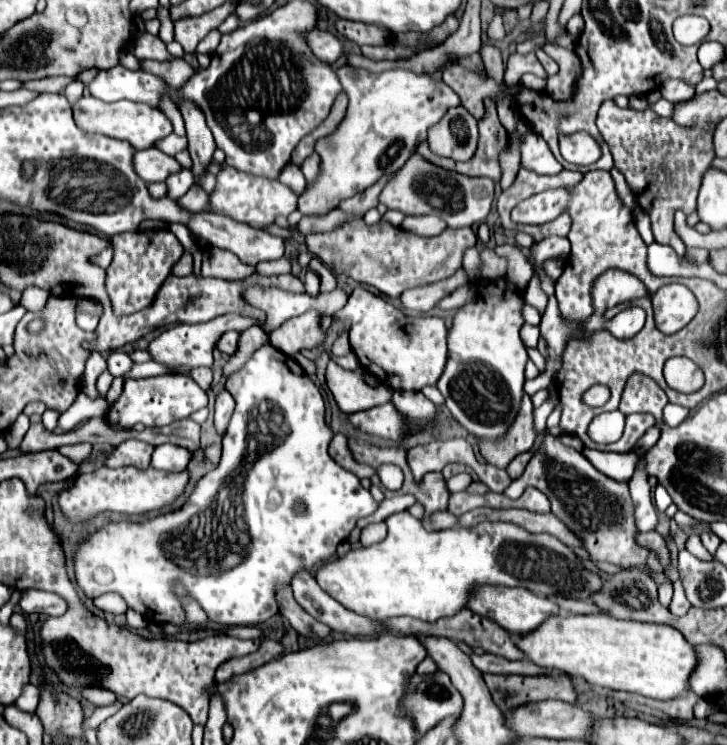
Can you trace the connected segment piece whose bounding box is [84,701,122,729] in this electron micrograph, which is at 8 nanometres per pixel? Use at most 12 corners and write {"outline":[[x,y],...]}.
{"outline":[[122,703],[98,707],[84,721],[84,729],[96,729],[104,719],[118,711]]}

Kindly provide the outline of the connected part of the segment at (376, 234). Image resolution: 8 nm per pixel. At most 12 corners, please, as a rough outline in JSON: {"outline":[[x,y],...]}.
{"outline":[[356,219],[306,245],[390,299],[452,277],[470,227],[420,237]]}

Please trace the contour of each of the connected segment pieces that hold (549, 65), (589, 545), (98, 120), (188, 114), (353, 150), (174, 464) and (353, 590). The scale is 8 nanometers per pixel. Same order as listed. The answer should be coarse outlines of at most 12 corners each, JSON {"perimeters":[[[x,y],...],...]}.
{"perimeters":[[[542,49],[536,51],[538,61],[546,73],[556,75],[558,63]],[[546,435],[504,491],[540,489],[596,561],[650,555],[626,483]],[[82,97],[74,121],[88,133],[154,147],[174,129],[156,107]],[[180,99],[188,151],[198,179],[212,161],[214,137],[202,109]],[[408,69],[336,71],[346,119],[298,199],[324,215],[396,173],[458,95]],[[166,443],[154,447],[150,465],[180,473],[190,457],[188,449]],[[510,523],[388,537],[322,565],[346,609],[434,623],[482,585],[590,599],[604,577]]]}

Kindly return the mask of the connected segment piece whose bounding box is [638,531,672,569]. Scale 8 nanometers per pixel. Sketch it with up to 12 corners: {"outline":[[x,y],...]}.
{"outline":[[658,531],[638,533],[638,543],[654,553],[664,569],[672,565],[670,551]]}

